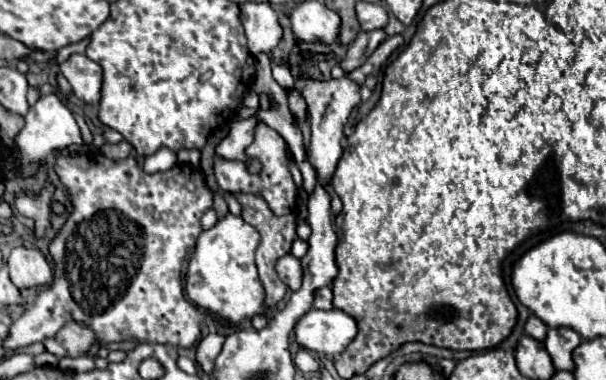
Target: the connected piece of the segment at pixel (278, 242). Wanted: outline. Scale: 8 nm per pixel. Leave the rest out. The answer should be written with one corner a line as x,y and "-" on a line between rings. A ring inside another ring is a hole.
235,195
235,197
243,207
241,217
249,225
253,225
261,235
261,243
259,243
259,249
257,249
257,269
259,269
259,279
263,281
263,287
265,287
265,293
267,293
265,303
267,303
269,309
273,309
287,293
287,285
275,273
275,261
289,253
293,239
297,237
297,233
295,233
295,215
283,215
283,217
273,215
271,209
267,207
267,203
257,195

